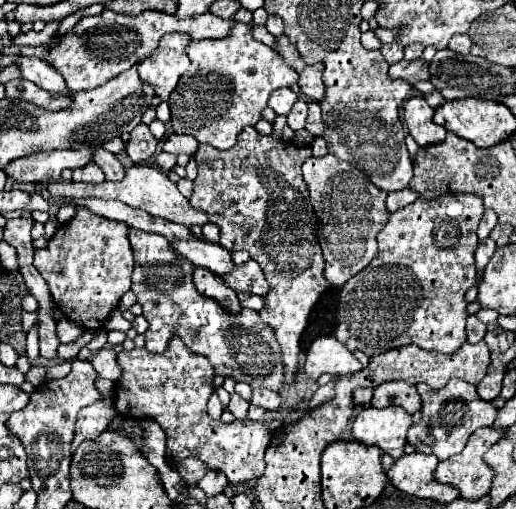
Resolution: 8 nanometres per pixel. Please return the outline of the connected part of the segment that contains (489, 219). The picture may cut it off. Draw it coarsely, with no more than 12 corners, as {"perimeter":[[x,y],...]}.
{"perimeter":[[485,210],[479,222],[479,240],[485,240],[497,224],[493,210]]}

